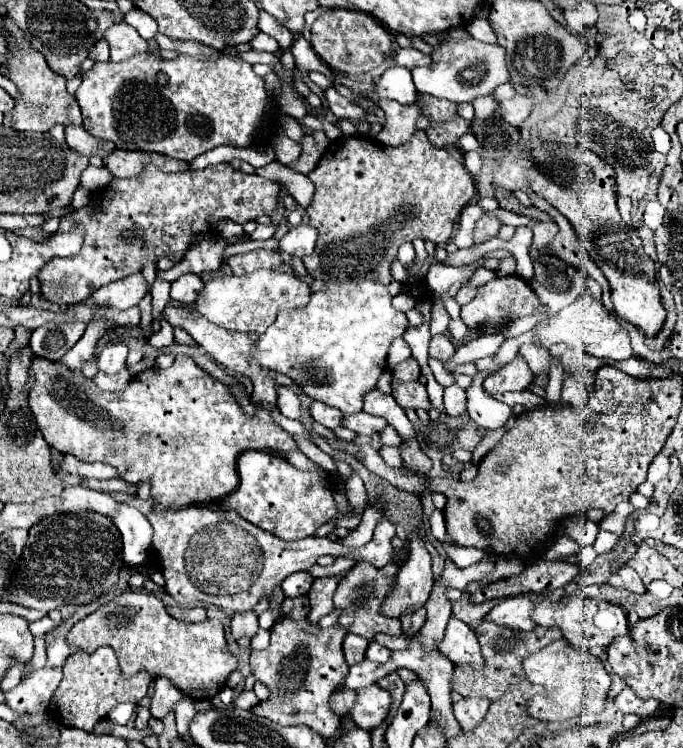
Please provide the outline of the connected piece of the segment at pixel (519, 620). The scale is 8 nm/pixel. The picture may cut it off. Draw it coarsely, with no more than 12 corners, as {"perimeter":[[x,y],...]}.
{"perimeter":[[505,597],[485,619],[517,631],[531,631],[533,601]]}

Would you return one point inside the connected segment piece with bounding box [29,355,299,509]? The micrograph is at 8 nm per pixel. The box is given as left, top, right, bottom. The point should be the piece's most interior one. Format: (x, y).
(181, 429)

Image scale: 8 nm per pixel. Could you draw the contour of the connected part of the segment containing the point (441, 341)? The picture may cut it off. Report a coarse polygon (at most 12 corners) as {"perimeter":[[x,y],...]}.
{"perimeter":[[447,337],[431,339],[429,355],[447,363],[455,347]]}

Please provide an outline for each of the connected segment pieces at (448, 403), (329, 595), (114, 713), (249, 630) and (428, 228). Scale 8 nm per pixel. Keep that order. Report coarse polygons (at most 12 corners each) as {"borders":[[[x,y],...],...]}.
{"borders":[[[445,387],[443,401],[449,415],[467,413],[465,389]],[[337,577],[315,579],[309,599],[309,623],[333,611]],[[121,703],[107,715],[113,723],[127,725],[135,703]],[[253,611],[235,613],[231,633],[253,637],[257,633],[257,615]],[[425,131],[329,143],[307,177],[309,275],[379,281],[447,243],[473,177]]]}

